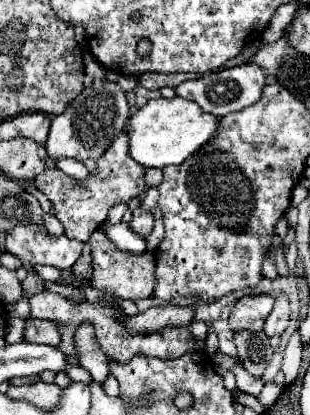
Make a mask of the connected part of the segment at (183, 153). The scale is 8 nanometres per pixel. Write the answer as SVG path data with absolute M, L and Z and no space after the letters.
M156 98L138 108L126 126L130 140L130 156L146 168L164 168L168 164L182 164L204 142L218 132L218 118L202 112L202 108L184 98Z

